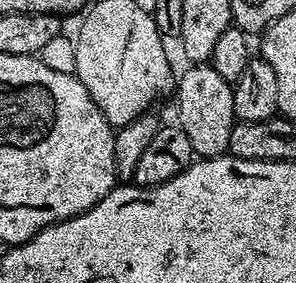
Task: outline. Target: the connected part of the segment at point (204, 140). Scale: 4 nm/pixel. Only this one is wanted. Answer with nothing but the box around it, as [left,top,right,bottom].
[176,64,238,158]

